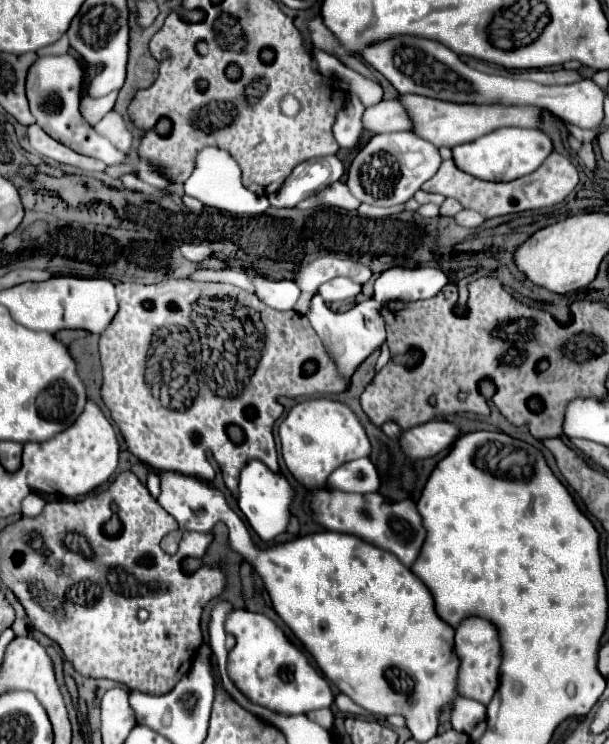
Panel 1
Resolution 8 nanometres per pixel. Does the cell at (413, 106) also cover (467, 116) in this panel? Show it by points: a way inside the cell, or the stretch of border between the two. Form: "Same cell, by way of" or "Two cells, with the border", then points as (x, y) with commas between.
Same cell, by way of (422, 123)

